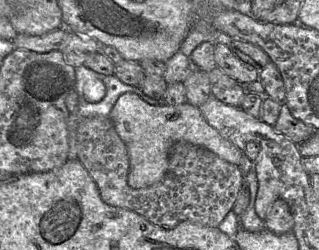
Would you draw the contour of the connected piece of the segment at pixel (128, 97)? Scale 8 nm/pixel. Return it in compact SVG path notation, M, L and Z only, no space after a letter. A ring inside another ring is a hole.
M124 93L114 104L109 118L127 147L130 165L127 183L134 189L148 187L164 177L168 168L169 151L178 141L204 147L236 166L242 158L243 151L210 126L198 107L188 102L179 105L150 105L135 93Z

